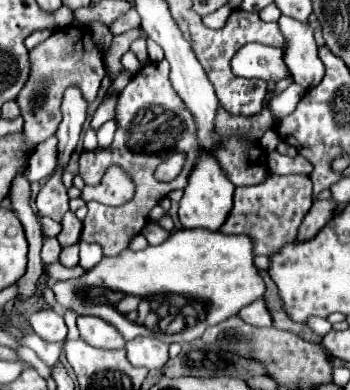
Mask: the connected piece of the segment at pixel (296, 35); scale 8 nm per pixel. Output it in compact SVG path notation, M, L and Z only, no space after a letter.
M282 16L278 20L284 38L288 40L286 66L294 76L294 82L304 90L318 86L324 78L324 64L318 56L318 46L312 36L312 28L294 18Z

